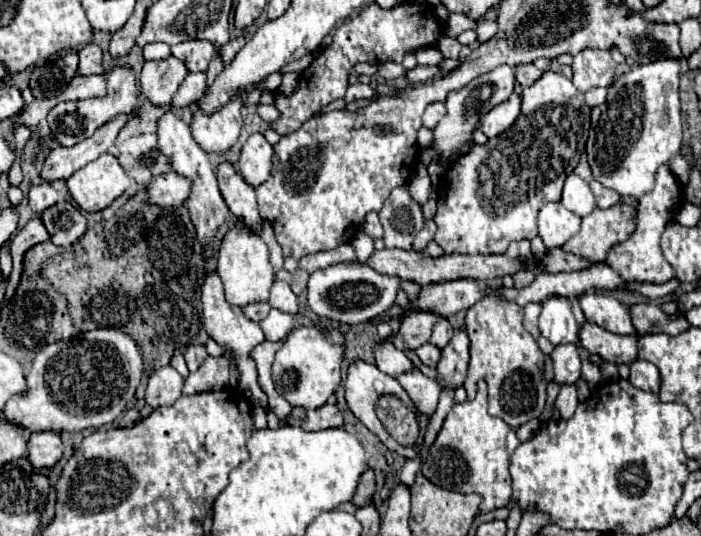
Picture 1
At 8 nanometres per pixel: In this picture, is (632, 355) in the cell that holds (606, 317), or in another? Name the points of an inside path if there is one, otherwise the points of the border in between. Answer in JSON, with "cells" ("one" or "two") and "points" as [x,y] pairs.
{"cells":"two","points":[[587,322],[603,327],[606,331],[616,333],[616,335],[637,334]]}

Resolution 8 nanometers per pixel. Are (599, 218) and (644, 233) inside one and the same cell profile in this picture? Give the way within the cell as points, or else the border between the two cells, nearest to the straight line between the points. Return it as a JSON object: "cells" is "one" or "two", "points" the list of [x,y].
{"cells":"two","points":[[597,206],[600,209],[609,209],[614,205],[625,204],[635,207],[634,232],[622,243],[614,245],[608,251],[605,261]]}

